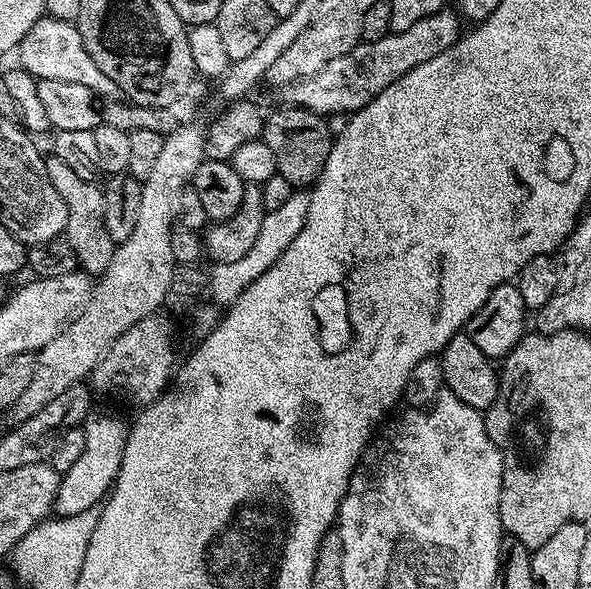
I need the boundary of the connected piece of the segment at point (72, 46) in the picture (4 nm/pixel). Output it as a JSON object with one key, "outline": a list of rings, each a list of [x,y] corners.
{"outline":[[[43,17],[40,21],[36,21],[36,25],[32,25],[28,34],[18,42],[17,55],[19,59],[17,62],[22,70],[37,80],[73,81],[76,85],[84,85],[84,89],[93,91],[95,96],[103,100],[119,98],[120,92],[116,81],[100,73],[100,65],[96,65],[96,61],[92,61],[92,53],[84,49],[84,41],[73,22],[53,17]]]}

